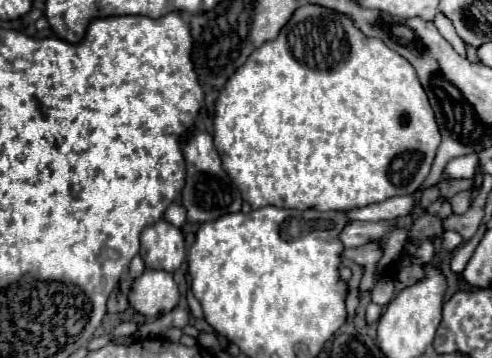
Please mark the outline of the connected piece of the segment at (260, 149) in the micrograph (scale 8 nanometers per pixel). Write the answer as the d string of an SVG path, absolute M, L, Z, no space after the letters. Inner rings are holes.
M304 4L300 6L288 24L280 30L278 38L264 42L260 48L256 48L244 66L236 70L236 74L226 82L224 90L218 96L216 102L216 118L214 118L214 146L222 158L222 166L228 172L228 176L238 186L242 198L252 208L262 206L282 206L282 208L294 208L294 210L350 210L360 208L376 202L384 202L394 196L408 196L412 194L428 176L430 166L434 162L436 148L440 144L440 130L434 120L432 106L428 102L428 96L418 82L418 76L412 68L412 64L402 58L398 52L390 50L380 38L366 38L362 30L354 26L354 20L346 14L338 14L334 10L326 10L324 6Z

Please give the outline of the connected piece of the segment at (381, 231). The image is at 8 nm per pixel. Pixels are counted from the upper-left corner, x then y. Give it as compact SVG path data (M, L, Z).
M348 222L338 236L344 248L358 248L370 238L382 238L394 222Z

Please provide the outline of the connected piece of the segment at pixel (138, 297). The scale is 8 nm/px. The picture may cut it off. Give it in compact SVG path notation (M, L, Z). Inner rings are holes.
M146 270L132 286L130 306L144 316L160 316L178 306L180 292L172 274L164 270Z

